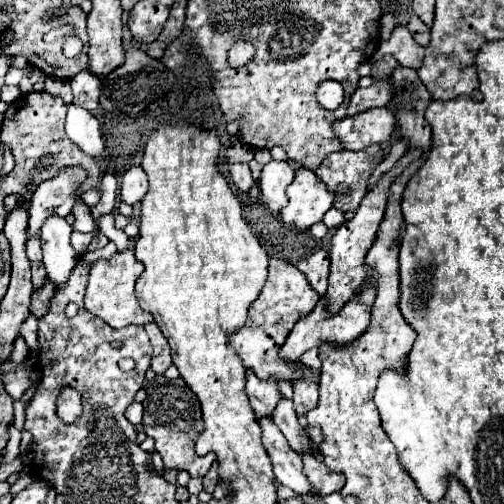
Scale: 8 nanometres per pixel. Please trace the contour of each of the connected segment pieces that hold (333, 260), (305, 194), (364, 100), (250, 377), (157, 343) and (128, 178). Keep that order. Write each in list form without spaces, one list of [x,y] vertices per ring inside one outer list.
[[[412,149],[408,151],[396,167],[392,167],[388,173],[384,173],[378,181],[378,185],[362,199],[362,205],[360,209],[354,213],[354,217],[346,223],[342,223],[336,231],[336,235],[332,237],[332,247],[330,247],[330,277],[328,277],[328,289],[326,289],[326,295],[322,297],[326,301],[326,311],[330,315],[336,315],[344,303],[348,303],[356,291],[356,287],[364,281],[364,277],[368,275],[366,269],[362,269],[362,263],[364,263],[364,255],[366,255],[366,249],[370,249],[370,245],[374,243],[374,237],[376,237],[376,231],[378,231],[378,225],[384,217],[384,211],[386,211],[386,199],[388,199],[388,187],[390,183],[402,173],[402,169],[412,163],[414,159],[418,159],[422,155],[422,149]]]
[[[298,169],[294,181],[288,185],[288,205],[280,211],[280,217],[286,225],[294,227],[294,229],[310,229],[314,223],[320,223],[324,213],[332,207],[334,203],[334,195],[326,189],[326,185],[316,177],[314,171],[310,169]]]
[[[374,81],[370,87],[358,87],[348,103],[348,115],[362,113],[370,107],[386,107],[392,99],[392,87],[388,81]]]
[[[252,369],[246,371],[246,395],[250,399],[250,405],[252,405],[254,413],[256,413],[256,417],[272,415],[274,405],[282,397],[274,381],[258,379]]]
[[[156,323],[152,325],[146,325],[144,327],[148,337],[150,337],[150,343],[154,347],[154,353],[152,353],[152,369],[156,375],[164,375],[164,371],[172,365],[172,359],[170,359],[170,347],[168,347],[168,341],[166,337],[162,335],[162,331],[158,329]]]
[[[132,165],[122,173],[122,183],[120,183],[120,199],[128,205],[136,205],[148,189],[148,179],[146,173],[140,165]]]

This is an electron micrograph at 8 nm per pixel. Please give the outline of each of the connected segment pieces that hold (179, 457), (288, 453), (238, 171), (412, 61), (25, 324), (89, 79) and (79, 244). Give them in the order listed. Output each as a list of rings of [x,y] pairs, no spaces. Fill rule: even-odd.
[[[156,377],[154,381],[148,381],[144,385],[146,389],[146,399],[142,401],[144,405],[144,431],[148,437],[156,441],[156,451],[162,455],[162,461],[168,469],[184,469],[192,477],[204,477],[216,459],[216,453],[208,453],[204,457],[198,457],[194,451],[194,441],[198,433],[202,431],[202,413],[200,413],[200,403],[192,389],[186,385],[182,377],[178,379],[164,379]]]
[[[260,417],[258,423],[262,427],[262,443],[272,461],[276,479],[296,493],[314,493],[312,485],[306,481],[306,475],[302,473],[300,455],[294,449],[290,449],[288,441],[284,439],[276,423],[270,417]]]
[[[234,163],[234,165],[230,165],[230,175],[232,175],[234,185],[236,185],[240,191],[244,191],[244,193],[248,193],[250,187],[254,185],[250,167],[248,167],[246,163]]]
[[[396,25],[392,37],[388,41],[382,41],[380,47],[376,49],[376,55],[386,55],[386,53],[394,55],[400,65],[418,69],[422,65],[424,47],[414,41],[412,33],[404,25]]]
[[[30,313],[30,315],[22,321],[22,325],[20,325],[20,335],[24,337],[24,341],[28,343],[28,347],[30,347],[30,351],[32,351],[34,355],[36,355],[36,351],[38,351],[36,329],[38,329],[38,317]]]
[[[88,69],[80,71],[74,79],[70,79],[72,91],[74,91],[74,103],[94,111],[98,107],[98,97],[100,97],[100,79],[90,73]]]
[[[72,233],[72,247],[78,249],[78,253],[86,253],[90,241],[92,241],[90,233],[88,235],[84,235],[84,233]]]

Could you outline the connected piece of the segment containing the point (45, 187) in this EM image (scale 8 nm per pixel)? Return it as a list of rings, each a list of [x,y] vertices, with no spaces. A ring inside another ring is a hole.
[[[62,167],[56,177],[40,183],[32,195],[30,201],[30,223],[28,223],[28,233],[34,233],[36,237],[40,235],[38,229],[50,213],[58,213],[66,217],[72,213],[74,205],[78,203],[78,187],[86,181],[86,171],[82,167]]]

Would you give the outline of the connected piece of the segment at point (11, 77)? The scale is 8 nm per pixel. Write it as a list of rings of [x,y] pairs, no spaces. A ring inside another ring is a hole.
[[[29,66],[28,71],[25,69],[21,70],[21,69],[16,69],[14,67],[10,67],[5,78],[5,84],[18,86],[22,77],[27,74],[28,74],[28,77],[30,77],[32,75],[33,70],[34,69],[31,66]]]

